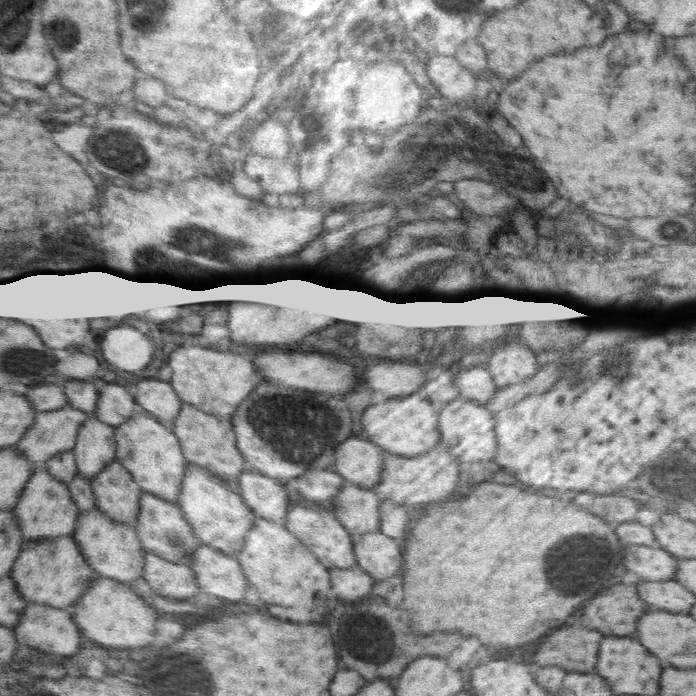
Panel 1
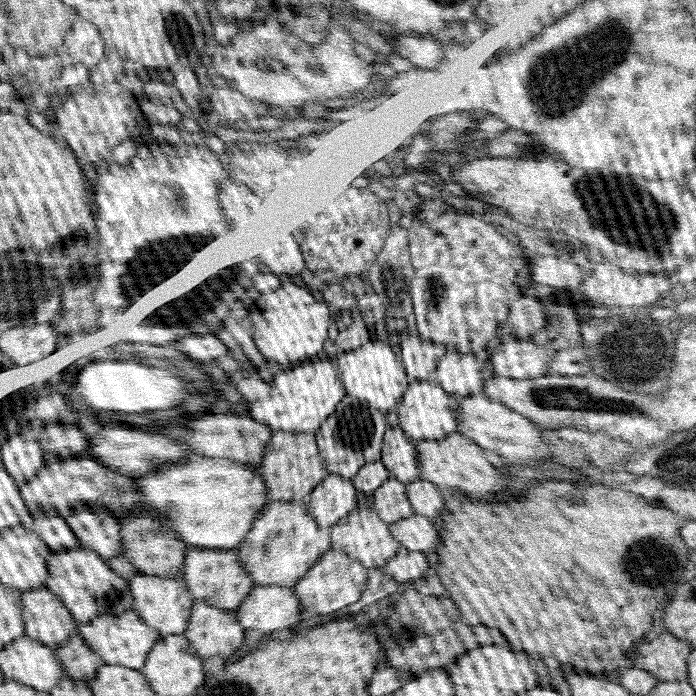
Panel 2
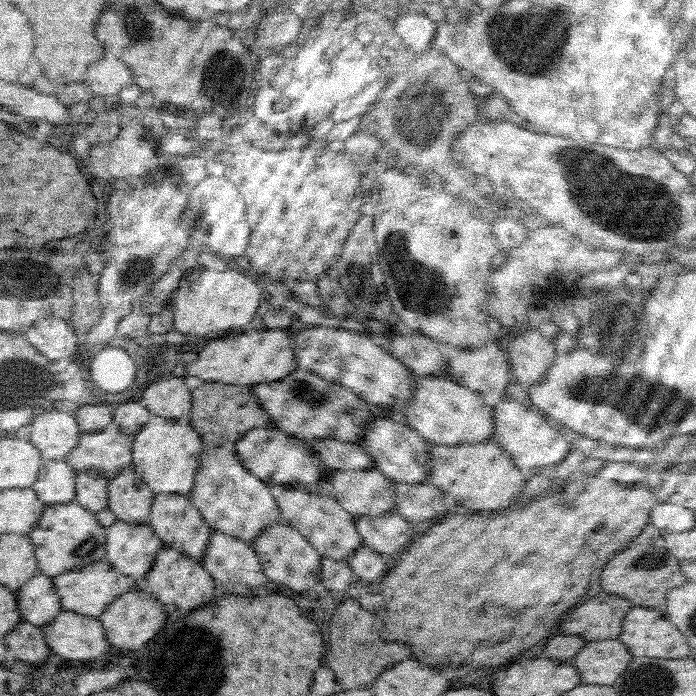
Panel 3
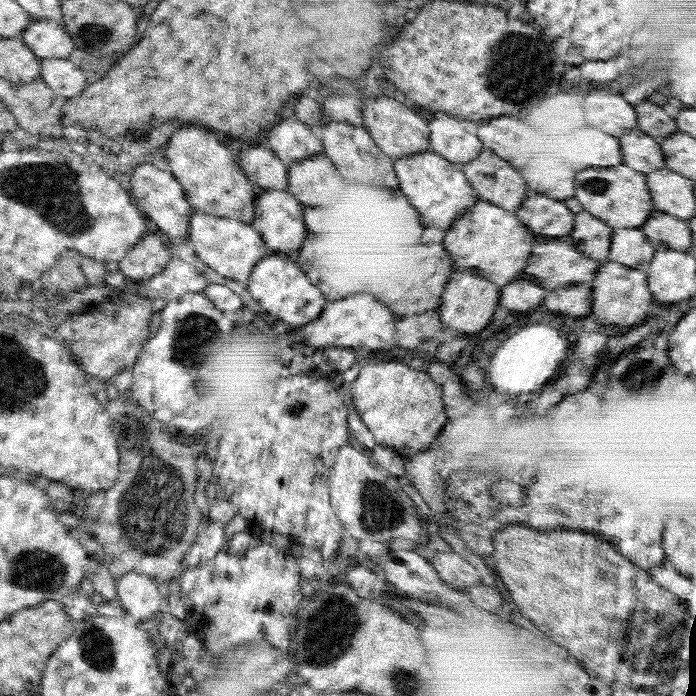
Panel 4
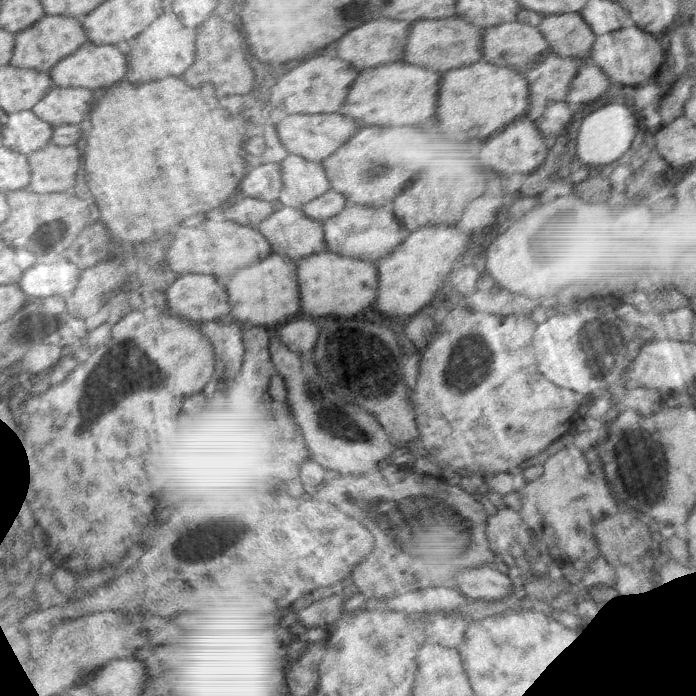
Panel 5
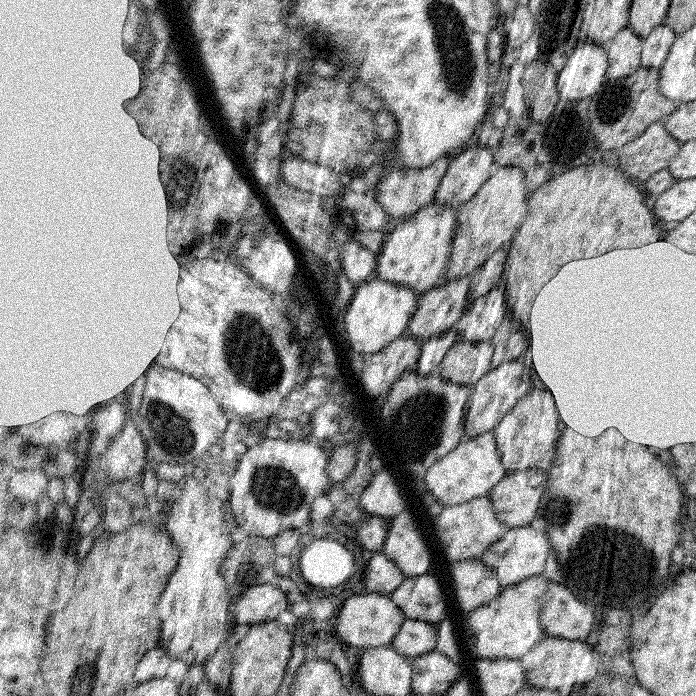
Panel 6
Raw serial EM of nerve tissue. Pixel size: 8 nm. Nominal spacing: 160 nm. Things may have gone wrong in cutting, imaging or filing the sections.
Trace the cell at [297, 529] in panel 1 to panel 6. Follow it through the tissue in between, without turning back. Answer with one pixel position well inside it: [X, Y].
[495, 391]

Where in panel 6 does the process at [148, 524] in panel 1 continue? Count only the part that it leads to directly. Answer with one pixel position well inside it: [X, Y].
[463, 529]

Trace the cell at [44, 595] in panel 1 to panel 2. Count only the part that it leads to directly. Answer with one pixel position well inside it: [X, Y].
[126, 641]

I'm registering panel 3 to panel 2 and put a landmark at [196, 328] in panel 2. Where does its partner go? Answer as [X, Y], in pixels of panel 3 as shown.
[146, 312]

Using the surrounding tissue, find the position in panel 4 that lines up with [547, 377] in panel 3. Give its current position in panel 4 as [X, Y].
[143, 247]

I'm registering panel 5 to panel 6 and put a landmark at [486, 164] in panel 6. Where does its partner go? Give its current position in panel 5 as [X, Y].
[164, 294]

